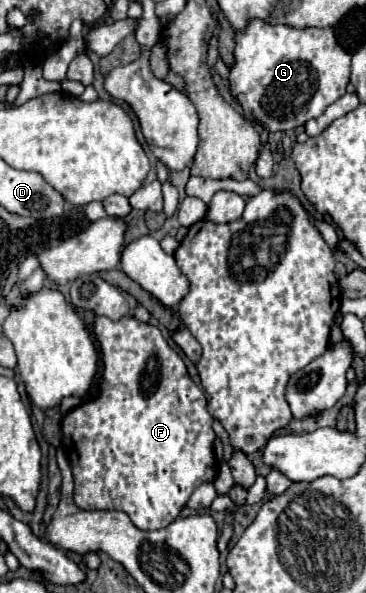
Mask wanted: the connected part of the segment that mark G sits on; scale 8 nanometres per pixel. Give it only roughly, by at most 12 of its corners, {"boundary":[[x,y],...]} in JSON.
{"boundary":[[252,18],[234,30],[230,94],[286,132],[346,94],[332,28]]}

